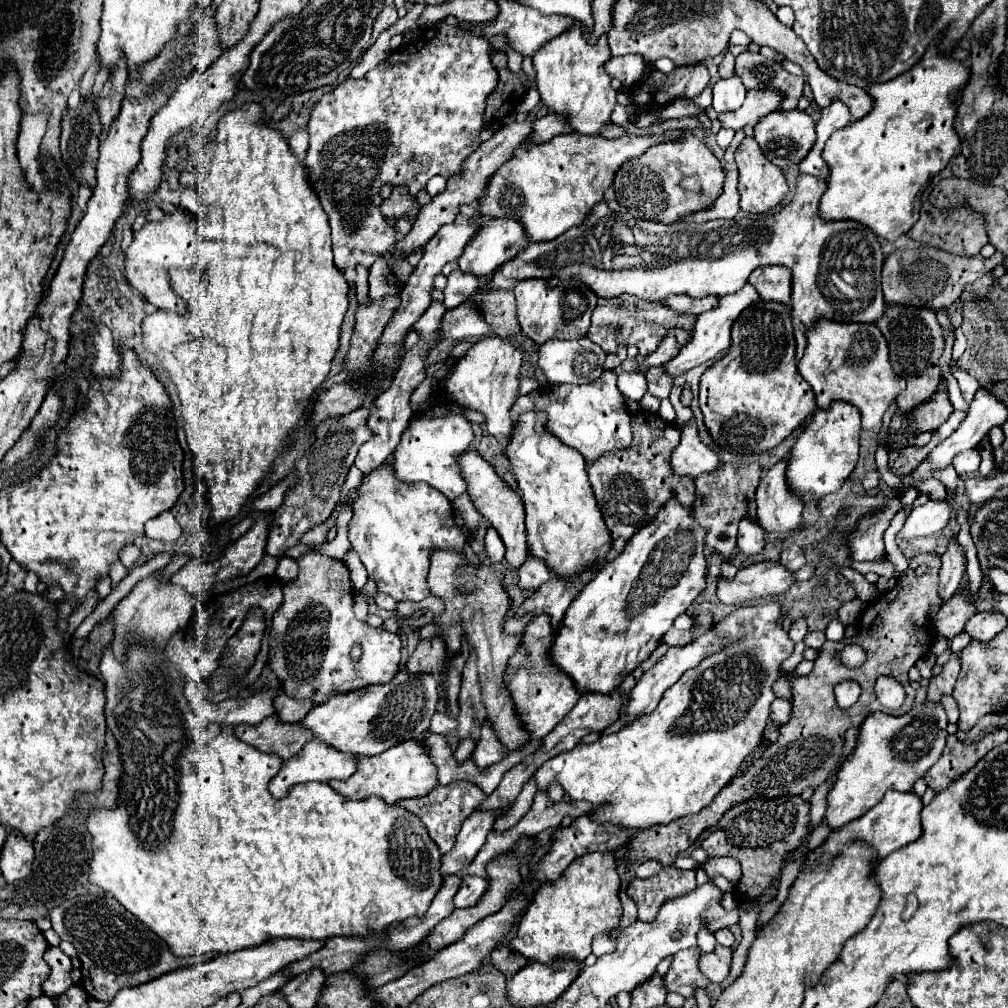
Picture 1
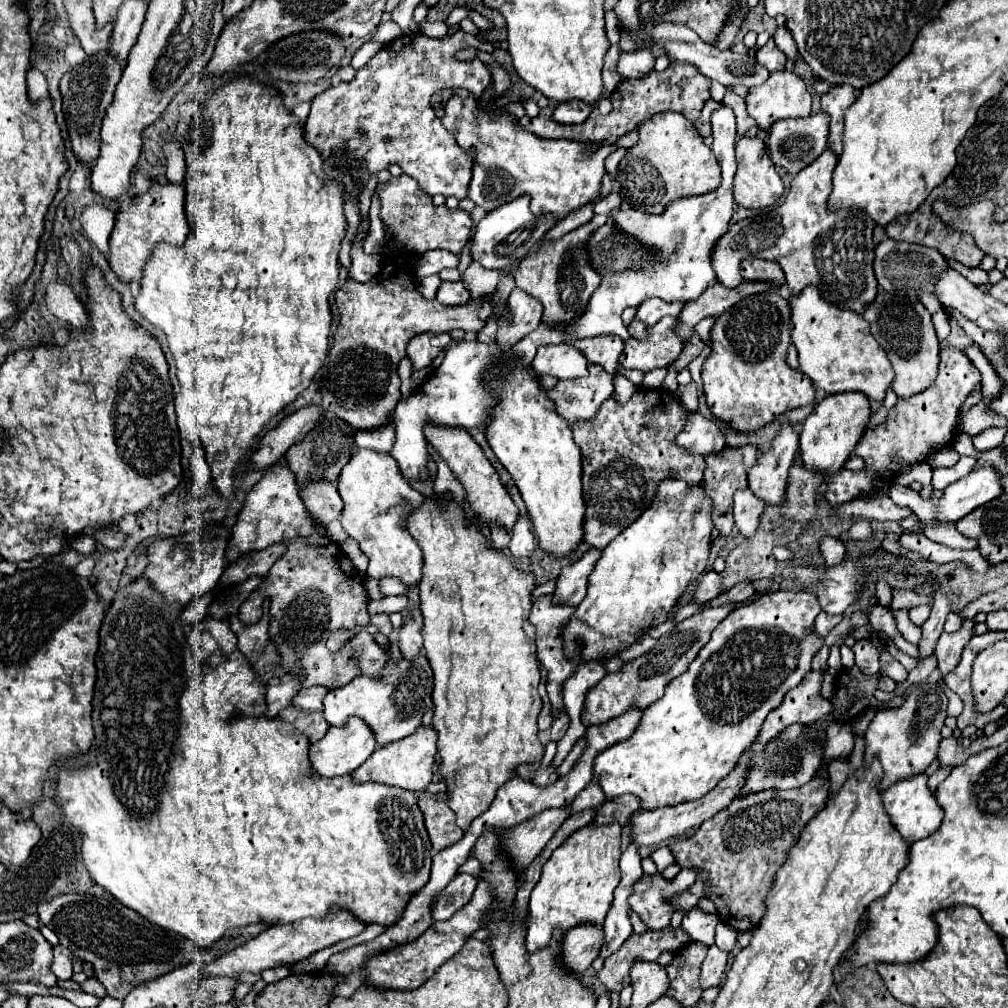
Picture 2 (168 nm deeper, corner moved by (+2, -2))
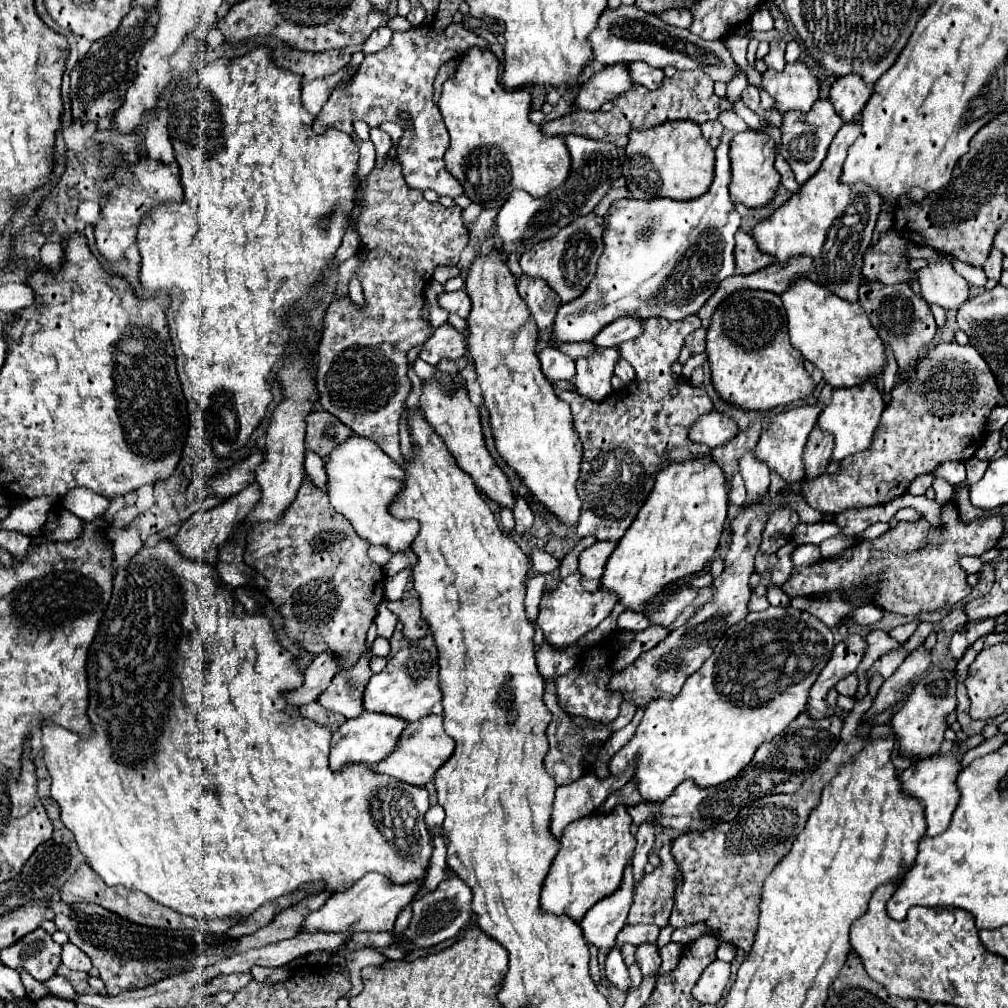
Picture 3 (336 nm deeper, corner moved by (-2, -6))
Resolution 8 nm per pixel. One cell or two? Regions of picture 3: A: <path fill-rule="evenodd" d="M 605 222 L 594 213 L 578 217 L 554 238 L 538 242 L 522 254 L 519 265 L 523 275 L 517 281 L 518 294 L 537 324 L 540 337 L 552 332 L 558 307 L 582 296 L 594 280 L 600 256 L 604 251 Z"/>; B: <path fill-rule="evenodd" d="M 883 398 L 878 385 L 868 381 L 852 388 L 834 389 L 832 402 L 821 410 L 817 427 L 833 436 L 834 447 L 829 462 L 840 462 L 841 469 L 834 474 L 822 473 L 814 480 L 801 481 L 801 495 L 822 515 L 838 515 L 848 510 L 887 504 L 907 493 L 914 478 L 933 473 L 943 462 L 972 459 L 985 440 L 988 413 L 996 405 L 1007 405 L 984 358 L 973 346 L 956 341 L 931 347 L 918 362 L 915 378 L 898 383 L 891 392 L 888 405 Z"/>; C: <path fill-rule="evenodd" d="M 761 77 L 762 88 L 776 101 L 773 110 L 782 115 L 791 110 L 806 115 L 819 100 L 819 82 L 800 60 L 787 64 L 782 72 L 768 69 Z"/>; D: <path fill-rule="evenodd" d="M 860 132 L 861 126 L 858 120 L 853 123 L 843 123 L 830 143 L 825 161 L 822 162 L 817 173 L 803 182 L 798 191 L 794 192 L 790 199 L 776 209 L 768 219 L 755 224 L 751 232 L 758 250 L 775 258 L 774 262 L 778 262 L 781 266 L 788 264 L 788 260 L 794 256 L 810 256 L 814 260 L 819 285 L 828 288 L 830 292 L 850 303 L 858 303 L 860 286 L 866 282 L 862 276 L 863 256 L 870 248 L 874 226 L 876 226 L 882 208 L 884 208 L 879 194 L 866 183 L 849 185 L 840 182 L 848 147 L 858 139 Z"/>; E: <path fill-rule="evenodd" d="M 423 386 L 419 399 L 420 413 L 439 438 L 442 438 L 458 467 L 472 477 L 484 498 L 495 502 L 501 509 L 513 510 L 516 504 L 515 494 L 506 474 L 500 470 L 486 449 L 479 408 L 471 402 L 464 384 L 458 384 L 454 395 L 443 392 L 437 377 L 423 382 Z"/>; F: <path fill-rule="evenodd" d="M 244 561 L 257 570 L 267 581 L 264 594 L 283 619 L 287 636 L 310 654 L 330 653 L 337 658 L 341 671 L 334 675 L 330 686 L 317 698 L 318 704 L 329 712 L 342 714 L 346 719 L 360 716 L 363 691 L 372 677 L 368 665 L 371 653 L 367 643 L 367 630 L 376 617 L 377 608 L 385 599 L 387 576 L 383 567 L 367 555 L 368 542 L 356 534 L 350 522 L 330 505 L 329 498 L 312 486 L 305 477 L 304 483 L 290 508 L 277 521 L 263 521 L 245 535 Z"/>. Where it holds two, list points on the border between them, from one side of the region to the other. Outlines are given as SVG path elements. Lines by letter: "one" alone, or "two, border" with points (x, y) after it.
A: two, border (523, 275), (541, 278), (559, 298), (561, 304)
B: two, border (885, 405), (881, 411), (871, 443), (866, 448), (854, 452), (839, 461)
C: one
D: one
E: one
F: two, border (368, 651), (347, 670), (341, 670)

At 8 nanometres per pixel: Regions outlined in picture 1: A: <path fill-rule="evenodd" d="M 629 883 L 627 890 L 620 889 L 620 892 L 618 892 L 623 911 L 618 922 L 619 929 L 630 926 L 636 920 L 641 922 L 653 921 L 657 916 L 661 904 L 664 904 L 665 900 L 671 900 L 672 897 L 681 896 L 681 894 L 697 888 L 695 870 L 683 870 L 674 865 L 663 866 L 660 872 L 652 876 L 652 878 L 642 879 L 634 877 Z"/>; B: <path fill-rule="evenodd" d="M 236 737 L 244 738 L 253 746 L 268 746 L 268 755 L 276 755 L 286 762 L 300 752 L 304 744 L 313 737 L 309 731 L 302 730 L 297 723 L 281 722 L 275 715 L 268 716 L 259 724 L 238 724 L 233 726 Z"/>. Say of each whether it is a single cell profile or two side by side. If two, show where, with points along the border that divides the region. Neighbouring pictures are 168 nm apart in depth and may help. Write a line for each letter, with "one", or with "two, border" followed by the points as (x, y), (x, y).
A: two, border (625, 890), (626, 894), (635, 903), (637, 908), (636, 914), (639, 919)
B: one

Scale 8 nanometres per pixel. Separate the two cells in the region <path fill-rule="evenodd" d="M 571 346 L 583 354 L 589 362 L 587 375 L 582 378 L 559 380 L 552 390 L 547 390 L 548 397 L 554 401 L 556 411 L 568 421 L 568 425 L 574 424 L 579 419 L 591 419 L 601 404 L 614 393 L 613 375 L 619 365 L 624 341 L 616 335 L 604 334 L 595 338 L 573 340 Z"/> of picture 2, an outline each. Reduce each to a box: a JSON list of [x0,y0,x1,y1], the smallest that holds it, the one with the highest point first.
[[571,334,624,375],[547,363,614,425]]

